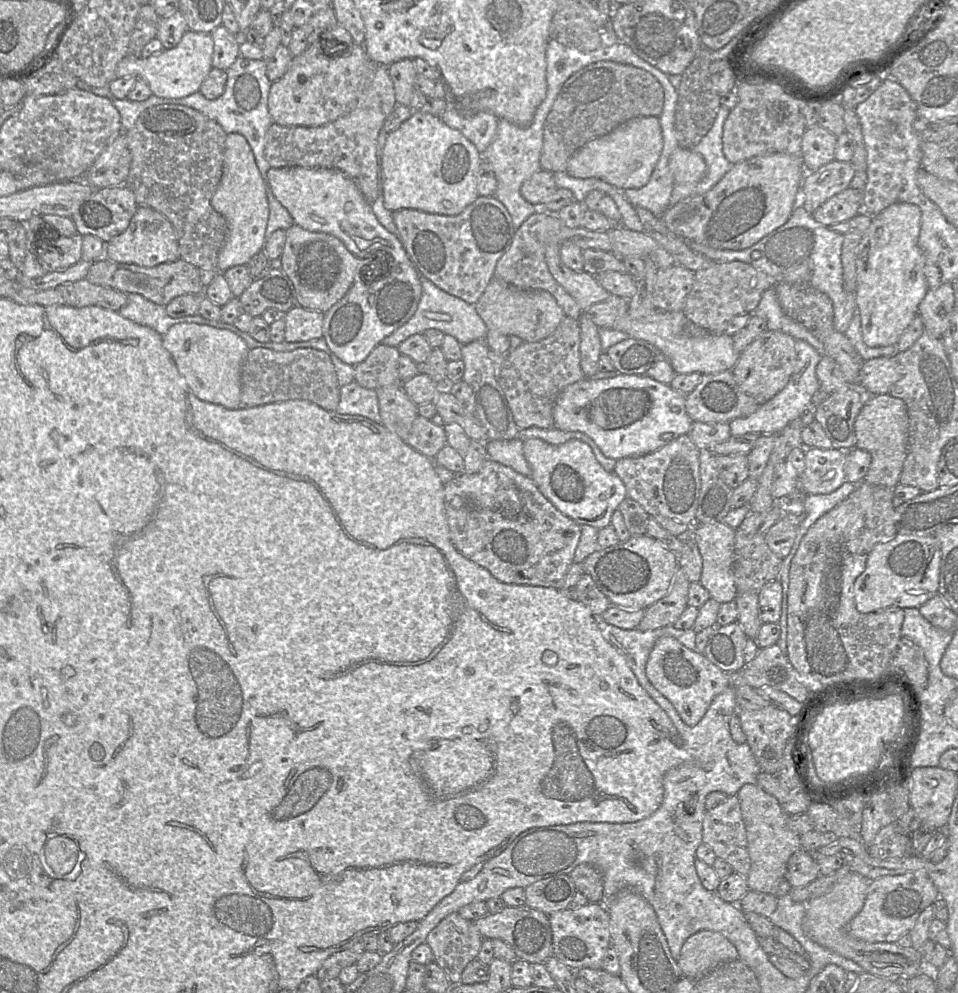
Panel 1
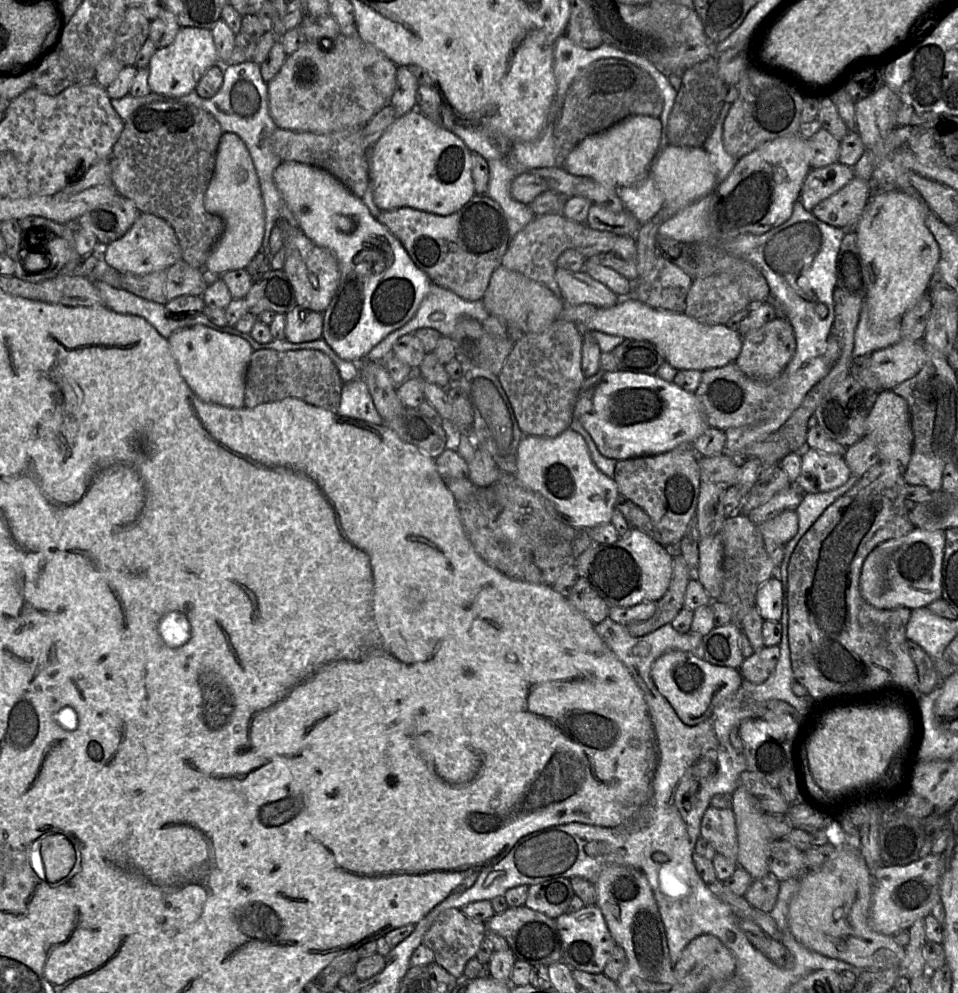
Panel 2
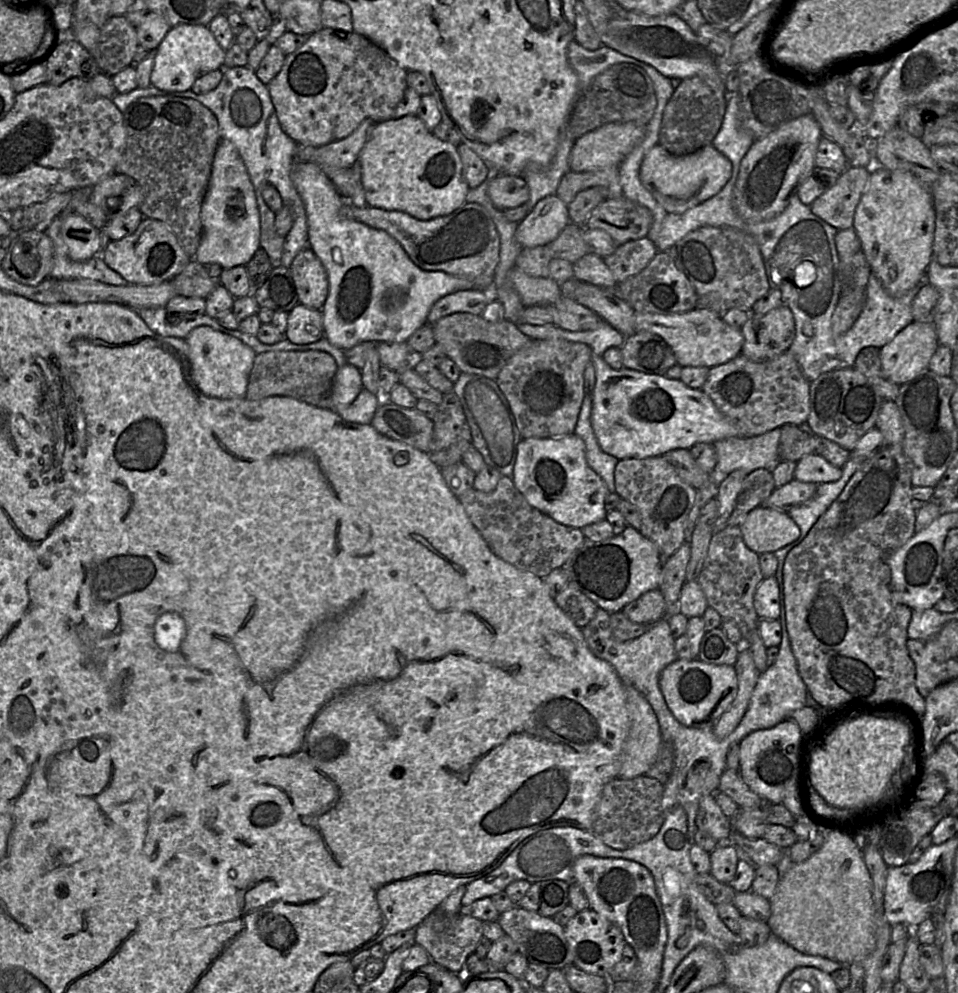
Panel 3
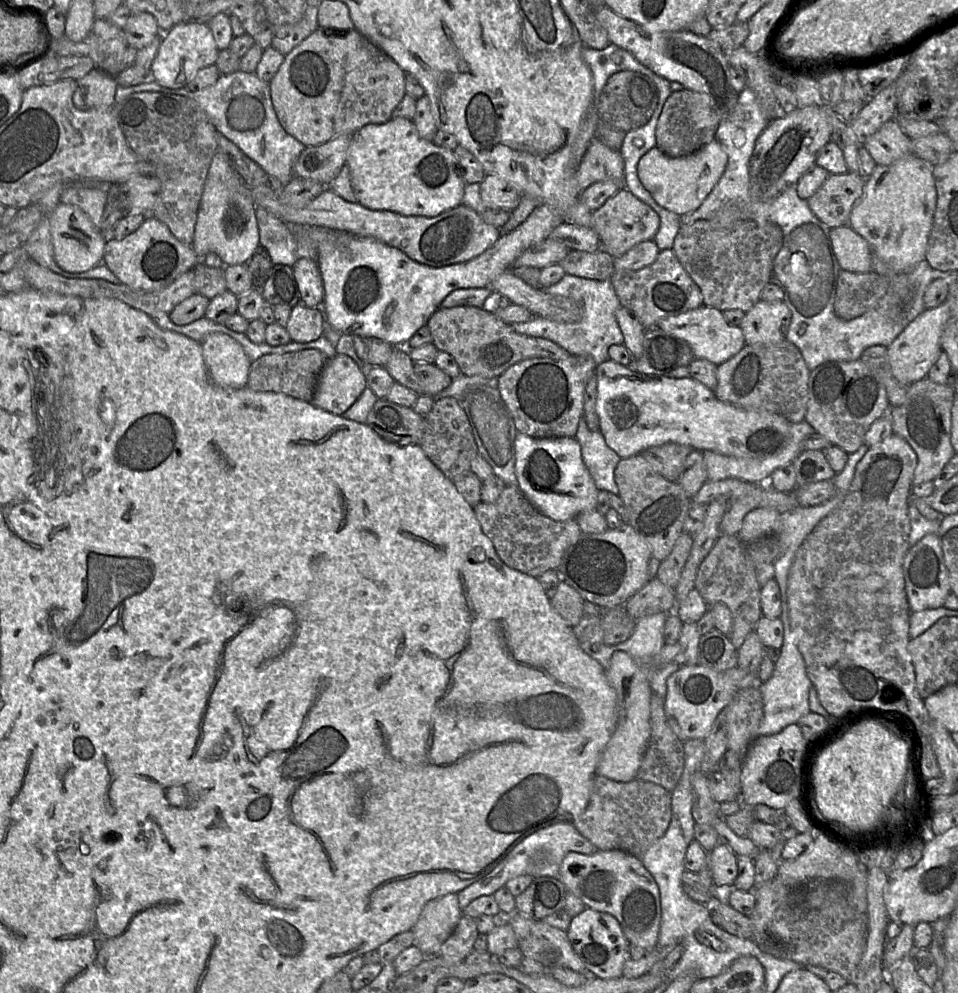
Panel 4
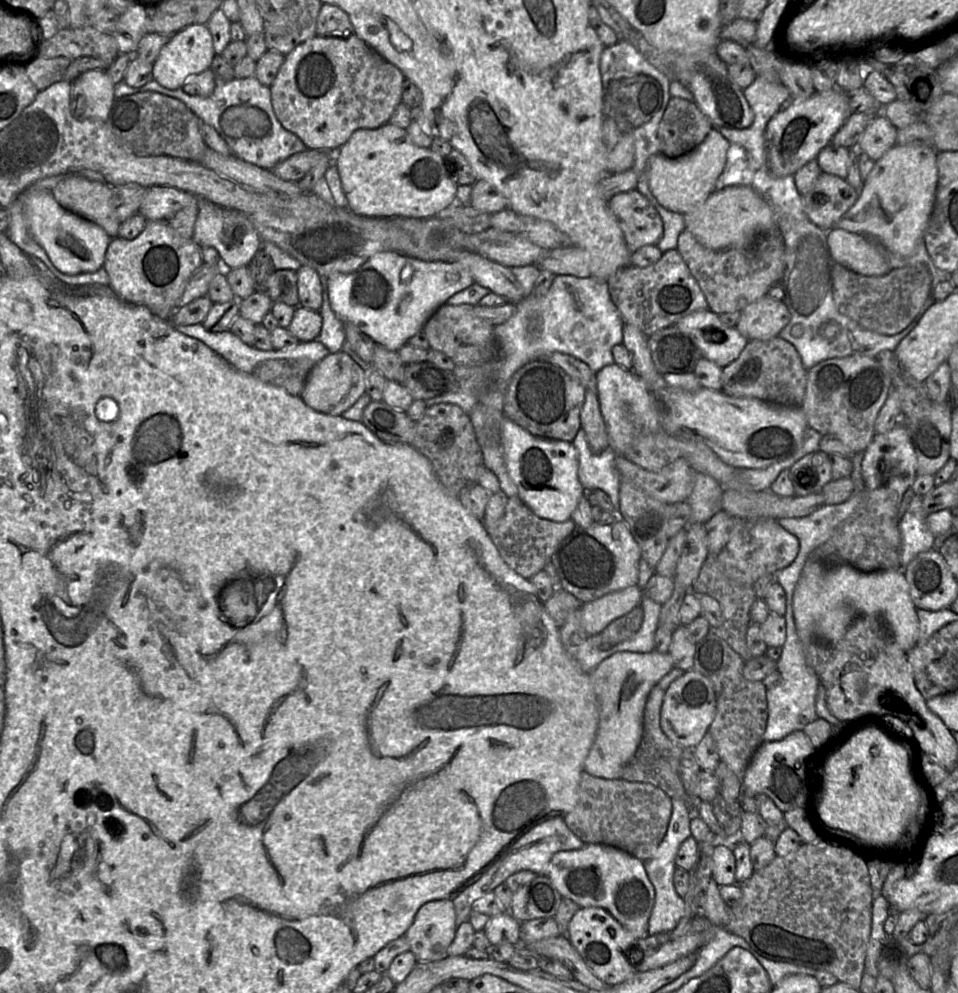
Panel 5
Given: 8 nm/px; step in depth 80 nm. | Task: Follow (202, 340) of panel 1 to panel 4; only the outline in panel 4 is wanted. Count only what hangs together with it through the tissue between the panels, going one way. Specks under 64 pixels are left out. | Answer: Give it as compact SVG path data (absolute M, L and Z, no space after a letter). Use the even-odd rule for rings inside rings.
M212 332L201 346L209 376L215 384L233 389L247 386L252 362L238 341L225 333Z

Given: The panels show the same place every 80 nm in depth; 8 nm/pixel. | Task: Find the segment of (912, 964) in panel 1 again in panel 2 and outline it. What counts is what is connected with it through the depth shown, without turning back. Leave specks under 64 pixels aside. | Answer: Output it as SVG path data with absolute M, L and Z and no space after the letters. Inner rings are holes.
M846 835L843 848L836 848L826 862L816 870L808 870L800 878L800 886L788 907L788 924L796 941L823 956L841 960L860 971L876 972L900 967L903 974L905 947L899 946L892 936L876 932L870 924L873 878L859 852L859 839Z

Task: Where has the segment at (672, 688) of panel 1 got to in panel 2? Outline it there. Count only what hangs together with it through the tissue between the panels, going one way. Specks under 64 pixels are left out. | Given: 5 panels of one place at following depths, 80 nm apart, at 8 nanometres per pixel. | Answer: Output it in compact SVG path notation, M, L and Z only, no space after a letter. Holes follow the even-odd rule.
M679 650L660 656L653 663L650 674L658 691L687 726L695 726L706 720L714 708L735 693L742 683L738 669L713 665L690 652Z

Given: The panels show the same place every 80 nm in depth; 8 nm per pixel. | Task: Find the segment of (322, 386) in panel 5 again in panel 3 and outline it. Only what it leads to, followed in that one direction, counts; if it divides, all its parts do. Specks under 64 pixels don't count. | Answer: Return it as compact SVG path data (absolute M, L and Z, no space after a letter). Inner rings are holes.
M350 363L338 367L332 383L332 407L352 403L363 389L360 370Z

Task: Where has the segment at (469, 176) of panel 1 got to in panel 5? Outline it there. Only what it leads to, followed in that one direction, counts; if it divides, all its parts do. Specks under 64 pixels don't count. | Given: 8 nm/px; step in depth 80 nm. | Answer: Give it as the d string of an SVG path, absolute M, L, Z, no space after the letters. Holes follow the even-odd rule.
M387 122L371 129L358 129L335 151L331 164L337 167L348 208L354 214L366 217L413 217L427 218L455 203L458 185L447 175L443 157L430 148L416 146L406 129Z

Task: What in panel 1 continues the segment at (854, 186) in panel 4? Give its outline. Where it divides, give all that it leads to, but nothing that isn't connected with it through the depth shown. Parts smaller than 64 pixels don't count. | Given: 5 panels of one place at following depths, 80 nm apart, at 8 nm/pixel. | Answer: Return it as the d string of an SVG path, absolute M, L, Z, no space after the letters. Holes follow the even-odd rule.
M848 187L823 203L812 214L826 226L844 222L863 212L863 197L864 190Z

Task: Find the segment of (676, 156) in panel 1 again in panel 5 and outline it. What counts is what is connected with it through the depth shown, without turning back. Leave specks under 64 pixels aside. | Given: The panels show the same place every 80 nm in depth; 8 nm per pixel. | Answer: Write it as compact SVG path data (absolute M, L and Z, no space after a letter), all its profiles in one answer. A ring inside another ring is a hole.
M713 129L699 146L682 156L669 158L663 153L651 155L648 183L652 194L670 211L684 215L696 210L714 191L716 181L725 167L728 149L729 142L718 130Z

